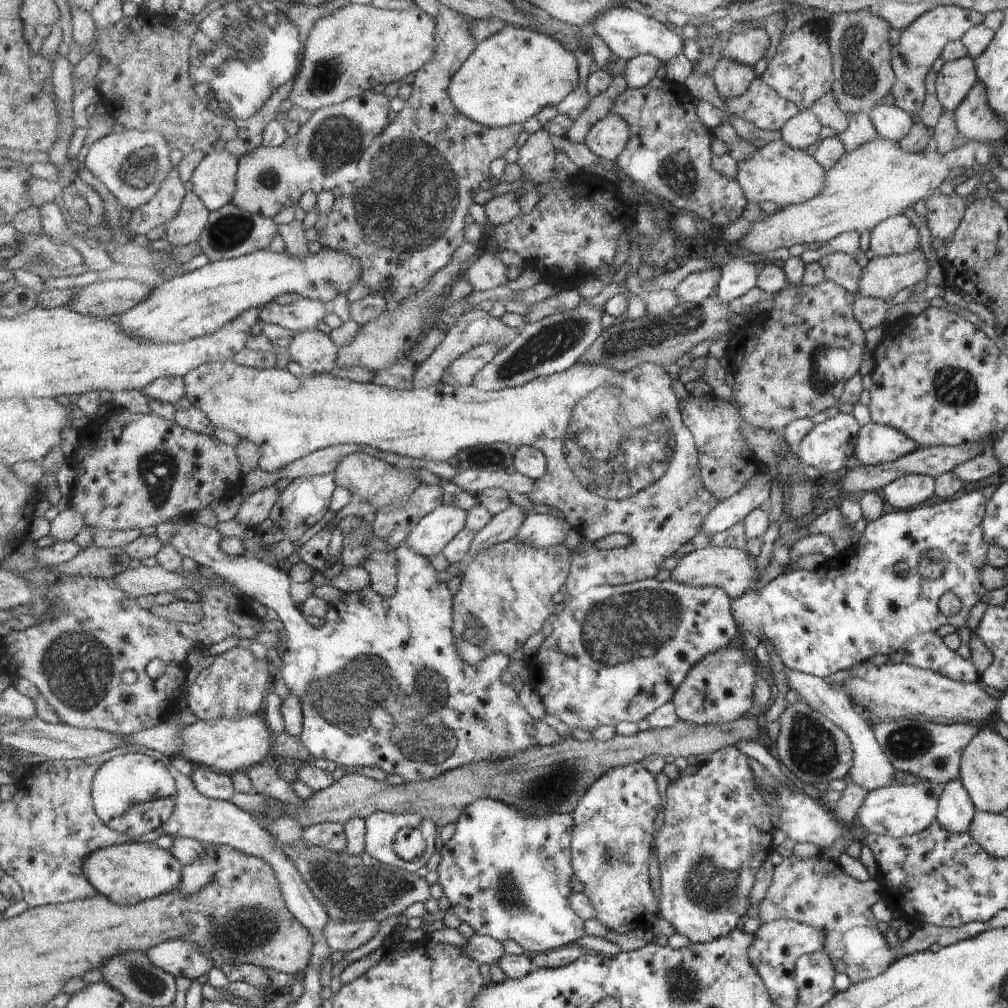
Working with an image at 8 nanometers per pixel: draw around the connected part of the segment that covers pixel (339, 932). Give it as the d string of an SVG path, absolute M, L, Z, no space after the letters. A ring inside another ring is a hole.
M378 921L365 922L328 922L325 926L325 938L332 952L353 952L356 948L369 942L379 928Z

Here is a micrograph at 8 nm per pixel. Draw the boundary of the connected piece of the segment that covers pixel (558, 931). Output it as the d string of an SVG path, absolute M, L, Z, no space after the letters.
M493 798L479 799L471 803L463 811L463 818L459 818L459 822L457 822L457 834L455 834L455 838L445 844L443 857L441 857L436 870L437 874L439 874L439 884L447 900L450 902L450 908L452 908L454 914L461 922L465 922L465 924L471 926L475 934L495 938L499 942L503 942L503 940L514 940L524 948L526 953L531 955L547 953L557 950L562 946L578 943L587 934L585 933L585 928L583 928L583 919L579 918L570 900L571 894L573 894L571 878L575 875L571 852L574 821L572 813L555 814L553 816L545 816L545 818L539 818L537 816L529 816L527 818L517 808L513 808L513 806L509 806L509 804Z

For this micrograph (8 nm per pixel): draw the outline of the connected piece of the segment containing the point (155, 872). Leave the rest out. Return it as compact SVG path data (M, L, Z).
M127 842L93 852L85 858L83 870L97 892L111 898L115 904L131 906L179 889L184 866L171 852L159 848L157 844Z

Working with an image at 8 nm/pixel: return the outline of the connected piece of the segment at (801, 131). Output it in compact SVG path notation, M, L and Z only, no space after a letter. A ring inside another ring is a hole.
M799 111L779 130L780 138L795 150L805 150L820 139L825 132L817 117L807 111Z

